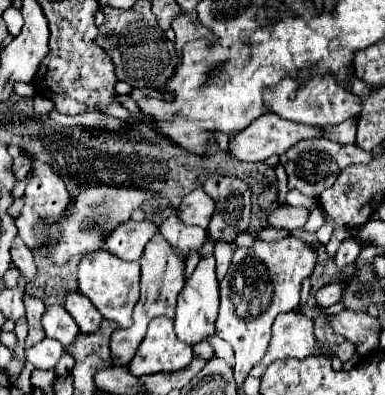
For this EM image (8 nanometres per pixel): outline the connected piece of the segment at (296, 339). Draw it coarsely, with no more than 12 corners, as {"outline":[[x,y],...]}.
{"outline":[[298,311],[278,315],[260,377],[278,359],[318,355],[314,321]]}

